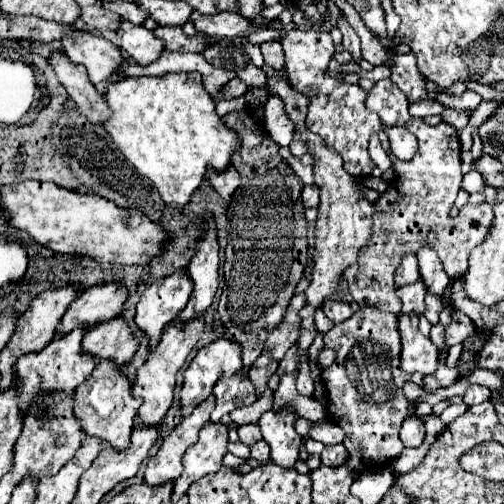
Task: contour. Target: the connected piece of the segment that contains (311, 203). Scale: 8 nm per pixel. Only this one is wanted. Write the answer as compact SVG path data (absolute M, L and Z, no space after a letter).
M307 185L301 193L303 205L305 207L317 207L319 205L319 187L317 185Z

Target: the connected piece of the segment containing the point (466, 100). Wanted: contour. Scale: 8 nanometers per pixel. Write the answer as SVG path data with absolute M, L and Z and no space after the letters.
M468 89L462 97L451 97L443 94L439 95L437 101L451 109L474 111L482 102L482 98L479 94Z

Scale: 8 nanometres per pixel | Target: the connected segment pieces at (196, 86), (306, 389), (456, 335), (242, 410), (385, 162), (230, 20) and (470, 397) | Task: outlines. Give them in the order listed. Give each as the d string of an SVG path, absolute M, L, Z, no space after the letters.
M195 71L167 73L161 77L125 77L111 83L103 97L113 111L109 121L103 123L103 129L111 135L119 151L135 170L149 179L153 187L157 187L161 199L167 205L185 205L205 177L207 165L213 165L215 169L225 169L231 161L231 153L239 149L237 135L227 129L221 117L215 113L215 101L203 89L201 75Z
M301 361L297 365L299 369L299 375L297 375L297 391L299 395L305 395L305 397L313 397L313 379L311 379L311 367L307 361Z
M453 311L453 323L445 329L445 349L453 347L455 343L461 343L471 331L475 331L475 325L473 321L461 313L461 311Z
M267 389L255 403L247 405L247 407L237 407L237 411L233 411L229 417L235 425L243 425L243 423L257 423L257 419L269 411L269 407L273 407L273 391Z
M373 133L369 139L369 154L374 164L382 172L385 172L392 164L389 153L383 149L377 133Z
M197 11L191 13L189 21L195 25L195 29L207 37L223 39L223 37L243 37L247 33L247 27L251 21L243 19L235 13L215 13L215 15L201 15Z
M471 385L471 387L465 391L463 403L465 403L467 407L471 407L471 405L479 405L479 403L483 403L483 401L489 401L489 397L491 397L491 389L481 387L481 385Z

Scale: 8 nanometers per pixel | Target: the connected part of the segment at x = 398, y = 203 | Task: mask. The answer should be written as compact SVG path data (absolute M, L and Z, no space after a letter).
M391 79L375 81L371 91L367 91L365 107L369 111L377 111L383 127L407 127L419 141L419 149L413 161L407 161L399 167L397 179L393 179L387 191L379 193L379 199L373 201L373 229L371 239L365 247L361 247L359 257L351 263L343 277L347 279L351 297L357 305L373 305L381 311L401 313L399 297L395 295L393 275L399 267L401 257L407 251L419 251L423 245L435 247L441 263L445 265L447 275L455 281L467 271L467 257L473 247L483 243L489 235L493 209L491 205L473 205L467 203L459 209L457 217L451 217L451 205L455 201L455 193L461 187L461 145L457 139L457 131L441 121L437 125L427 125L423 119L409 115L409 103L401 89Z

